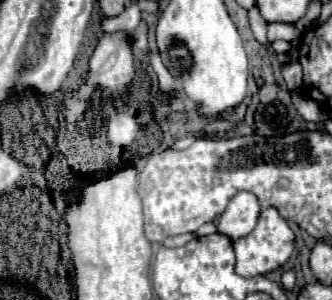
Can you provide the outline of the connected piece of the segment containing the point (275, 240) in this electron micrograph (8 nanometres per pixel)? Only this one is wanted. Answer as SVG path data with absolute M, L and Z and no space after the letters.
M271 206L261 212L257 228L251 234L235 240L233 246L235 246L235 254L237 254L235 272L239 276L259 276L259 274L273 272L275 268L283 266L291 258L291 254L295 250L295 234L289 228L289 224L279 216L277 208Z

